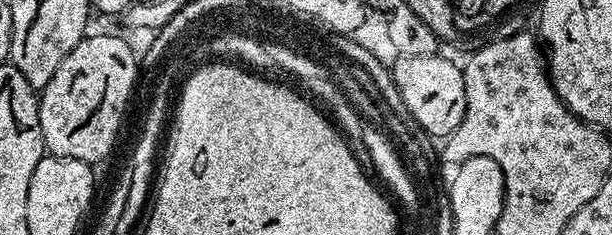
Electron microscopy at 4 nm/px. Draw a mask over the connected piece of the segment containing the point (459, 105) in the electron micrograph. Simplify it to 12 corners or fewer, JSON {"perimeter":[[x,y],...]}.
{"perimeter":[[443,53],[399,56],[392,80],[430,136],[466,113],[461,64]]}

